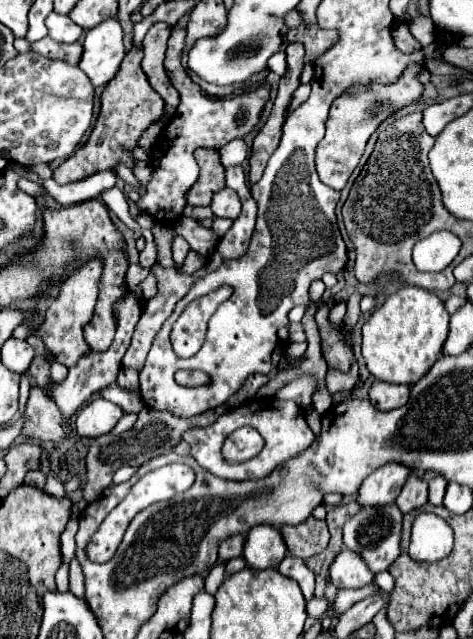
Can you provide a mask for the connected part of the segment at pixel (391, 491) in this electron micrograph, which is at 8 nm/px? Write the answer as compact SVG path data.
M385 464L377 468L359 488L361 506L385 506L395 502L411 470L403 464Z

